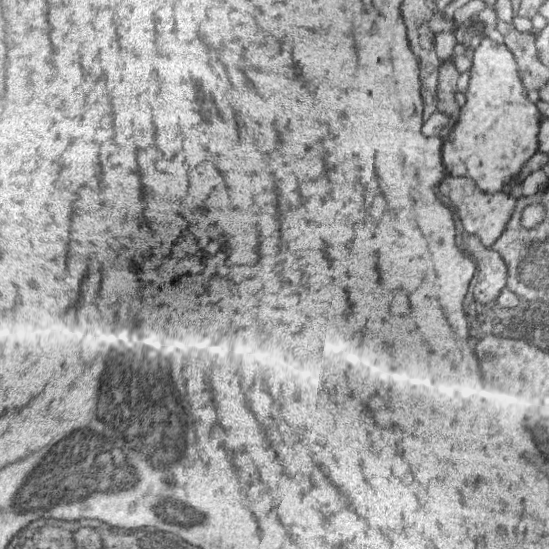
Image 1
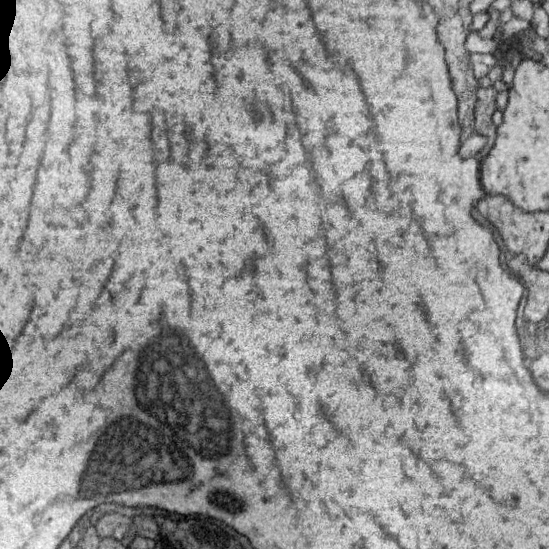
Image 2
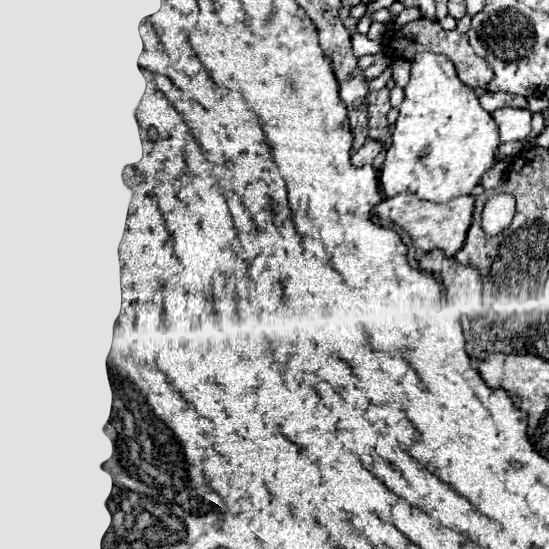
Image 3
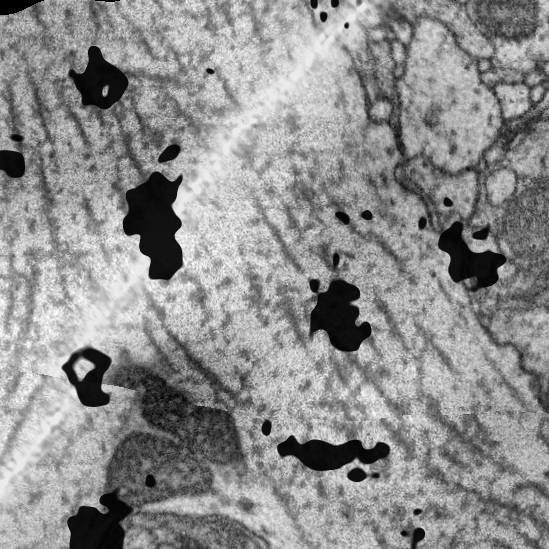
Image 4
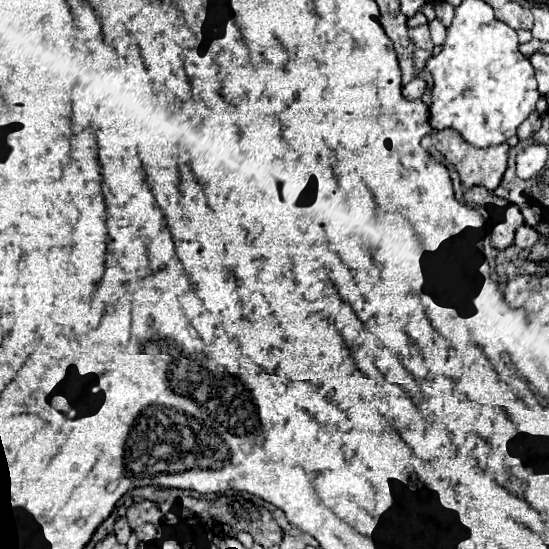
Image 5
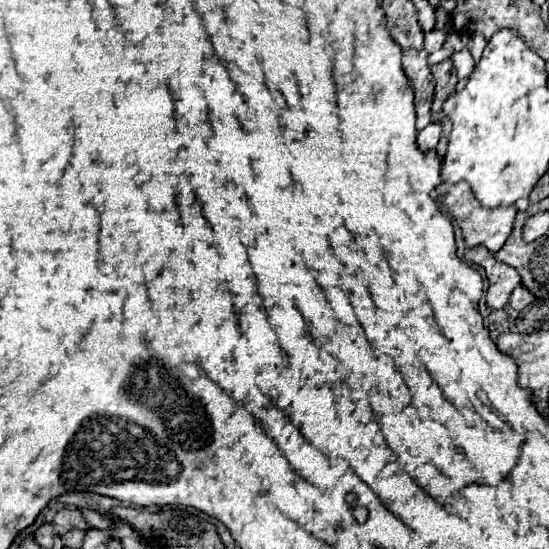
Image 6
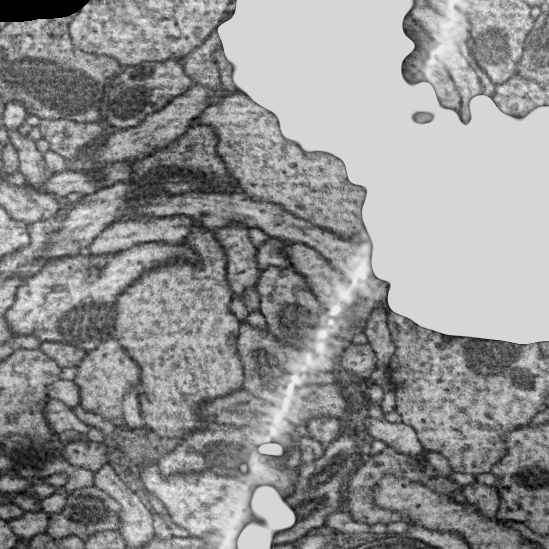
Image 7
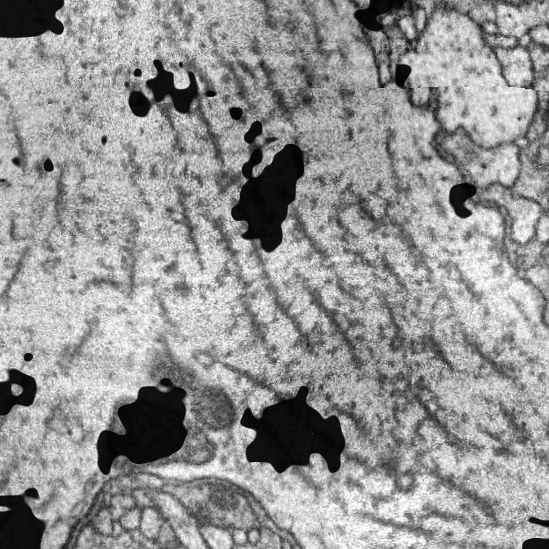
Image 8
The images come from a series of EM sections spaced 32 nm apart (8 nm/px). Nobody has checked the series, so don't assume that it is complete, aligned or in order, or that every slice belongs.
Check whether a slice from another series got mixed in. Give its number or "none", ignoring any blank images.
7

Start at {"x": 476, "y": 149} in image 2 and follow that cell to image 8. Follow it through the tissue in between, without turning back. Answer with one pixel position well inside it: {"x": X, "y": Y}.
{"x": 421, "y": 94}

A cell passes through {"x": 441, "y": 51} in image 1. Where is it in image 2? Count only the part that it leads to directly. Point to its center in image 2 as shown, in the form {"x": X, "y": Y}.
{"x": 482, "y": 64}

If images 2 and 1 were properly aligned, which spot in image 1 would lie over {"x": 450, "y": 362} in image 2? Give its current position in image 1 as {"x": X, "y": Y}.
{"x": 398, "y": 331}

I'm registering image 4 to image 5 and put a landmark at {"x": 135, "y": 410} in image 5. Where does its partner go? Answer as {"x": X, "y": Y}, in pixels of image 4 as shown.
{"x": 119, "y": 441}

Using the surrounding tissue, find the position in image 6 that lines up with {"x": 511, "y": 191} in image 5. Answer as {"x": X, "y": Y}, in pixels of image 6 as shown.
{"x": 512, "y": 256}

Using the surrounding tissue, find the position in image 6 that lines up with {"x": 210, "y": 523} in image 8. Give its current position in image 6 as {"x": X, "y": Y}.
{"x": 167, "y": 548}

